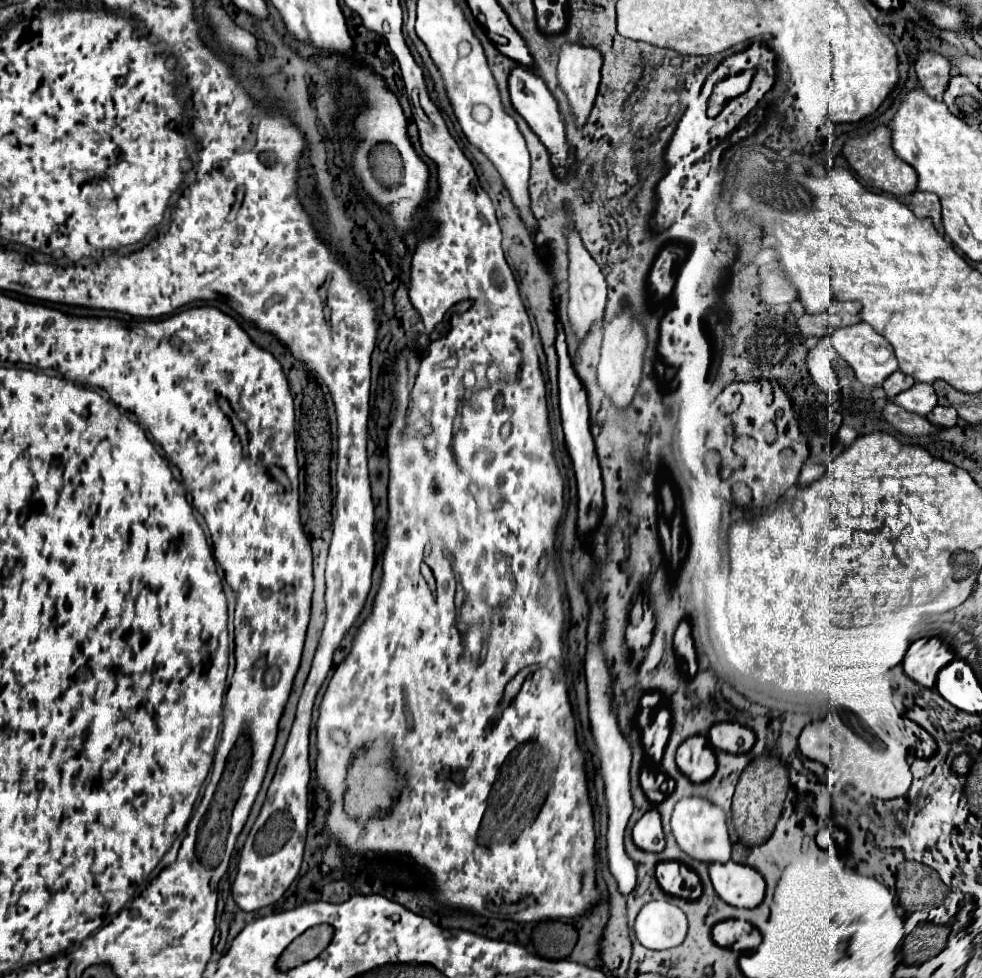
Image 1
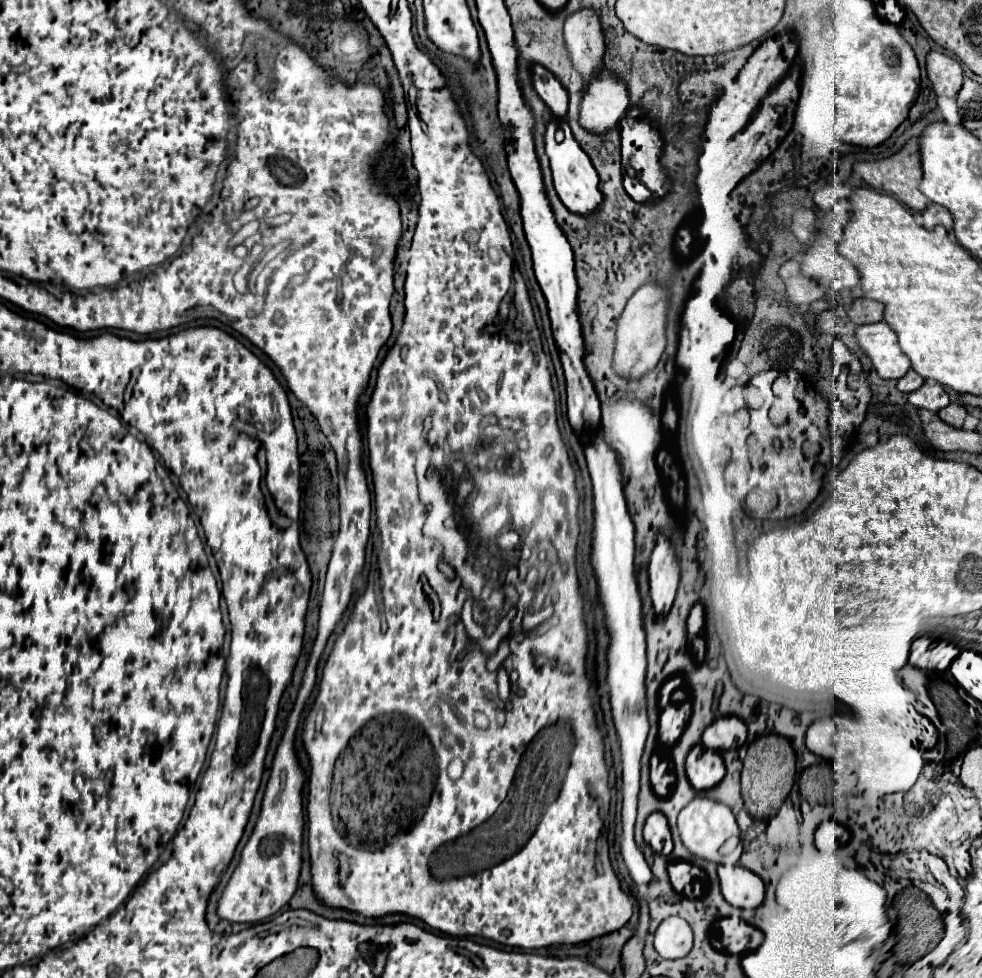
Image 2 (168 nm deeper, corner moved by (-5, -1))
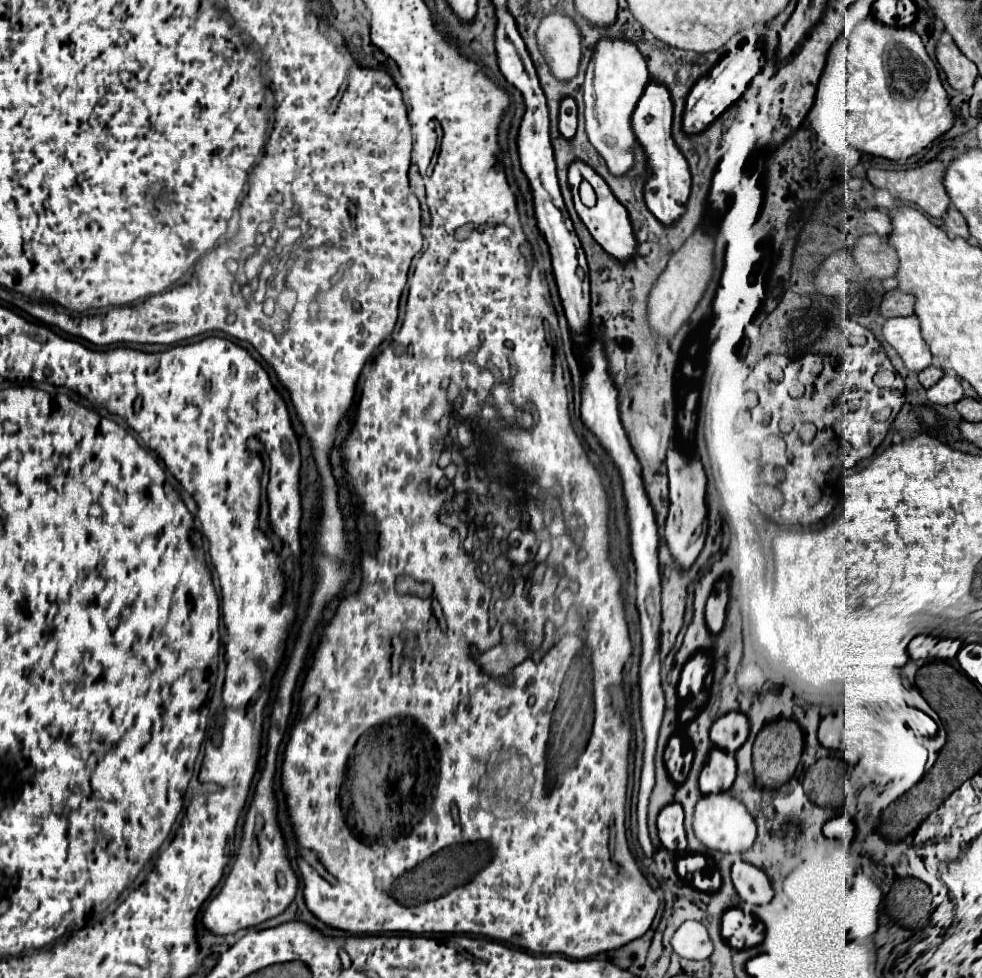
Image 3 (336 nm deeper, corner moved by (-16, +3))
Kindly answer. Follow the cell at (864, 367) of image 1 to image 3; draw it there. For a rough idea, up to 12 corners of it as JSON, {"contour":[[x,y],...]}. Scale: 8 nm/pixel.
{"contour":[[916,316],[888,318],[884,340],[908,370],[922,372],[932,354]]}

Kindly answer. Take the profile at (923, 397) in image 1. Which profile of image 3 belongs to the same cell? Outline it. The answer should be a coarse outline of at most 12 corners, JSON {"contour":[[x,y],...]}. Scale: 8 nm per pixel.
{"contour":[[946,374],[932,388],[934,404],[956,404],[962,386],[956,376]]}

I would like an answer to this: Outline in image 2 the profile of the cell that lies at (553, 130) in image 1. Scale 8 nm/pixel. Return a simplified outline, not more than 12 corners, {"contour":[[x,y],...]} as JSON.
{"contour":[[567,120],[547,124],[555,190],[569,212],[603,204],[589,156]]}

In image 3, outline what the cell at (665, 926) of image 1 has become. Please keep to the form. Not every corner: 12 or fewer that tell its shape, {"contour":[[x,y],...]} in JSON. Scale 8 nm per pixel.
{"contour":[[686,920],[672,936],[672,948],[688,960],[712,954],[706,928]]}

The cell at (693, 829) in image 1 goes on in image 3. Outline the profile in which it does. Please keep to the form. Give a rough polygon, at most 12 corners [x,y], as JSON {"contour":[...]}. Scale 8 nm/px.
{"contour":[[728,792],[696,804],[694,834],[710,850],[742,854],[756,822]]}

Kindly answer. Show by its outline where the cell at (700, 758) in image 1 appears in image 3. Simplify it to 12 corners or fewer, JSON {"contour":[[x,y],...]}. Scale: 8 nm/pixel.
{"contour":[[712,748],[700,772],[702,794],[726,792],[736,778],[730,752]]}

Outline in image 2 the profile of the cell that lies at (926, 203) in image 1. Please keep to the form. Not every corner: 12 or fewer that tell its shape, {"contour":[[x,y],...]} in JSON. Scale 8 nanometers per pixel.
{"contour":[[931,204],[921,214],[921,224],[927,230],[945,226],[953,232],[951,212],[943,206]]}

